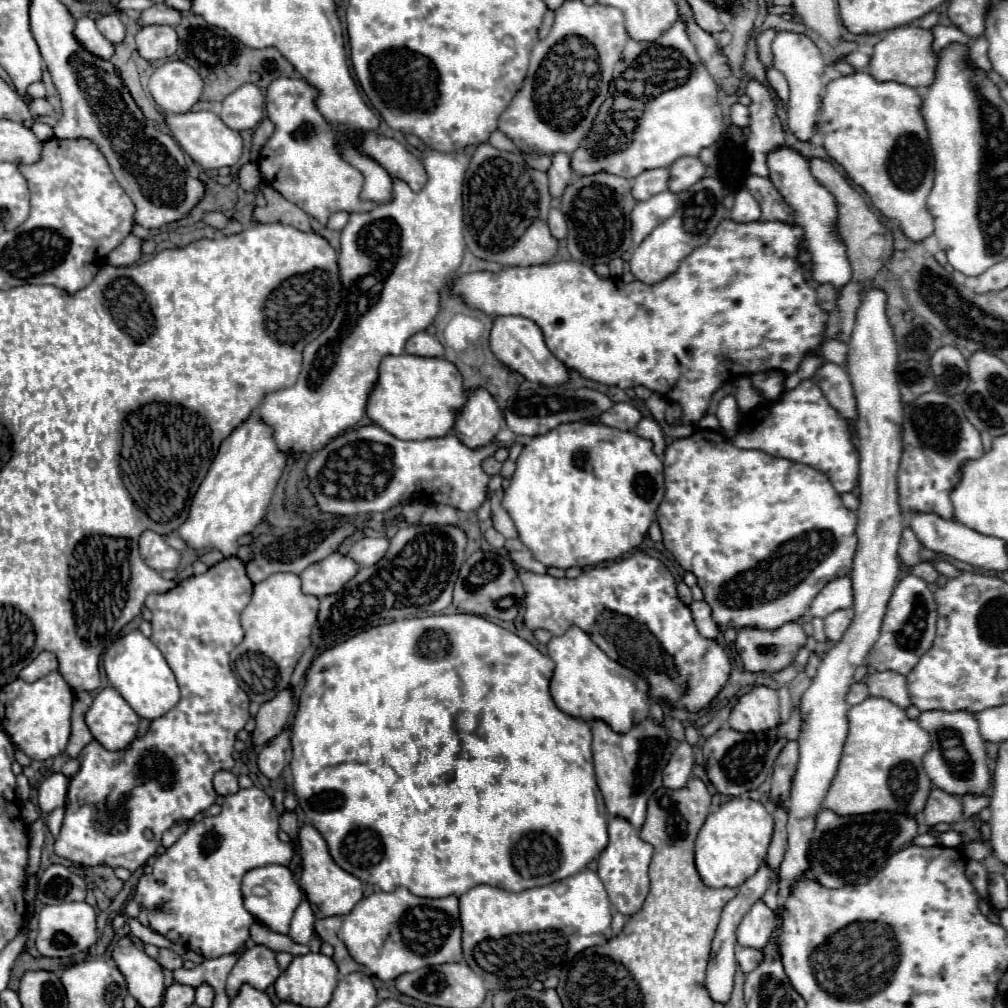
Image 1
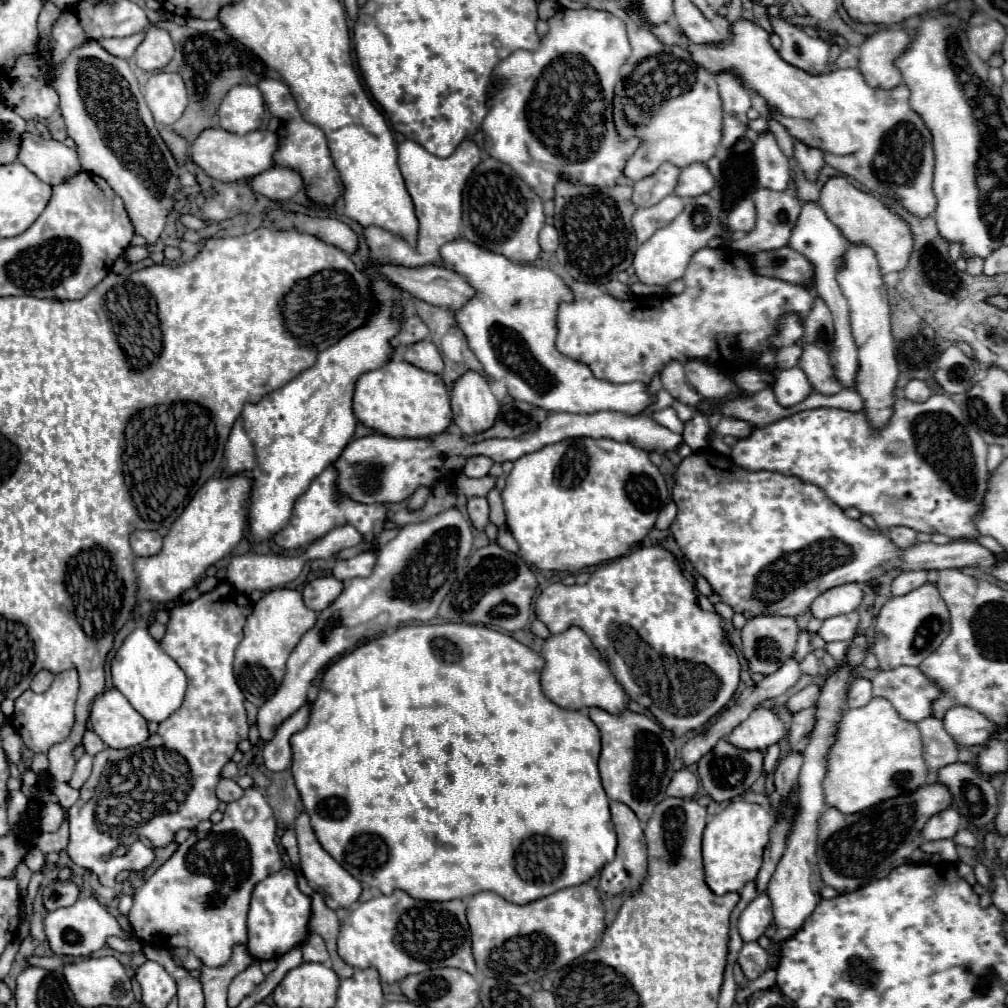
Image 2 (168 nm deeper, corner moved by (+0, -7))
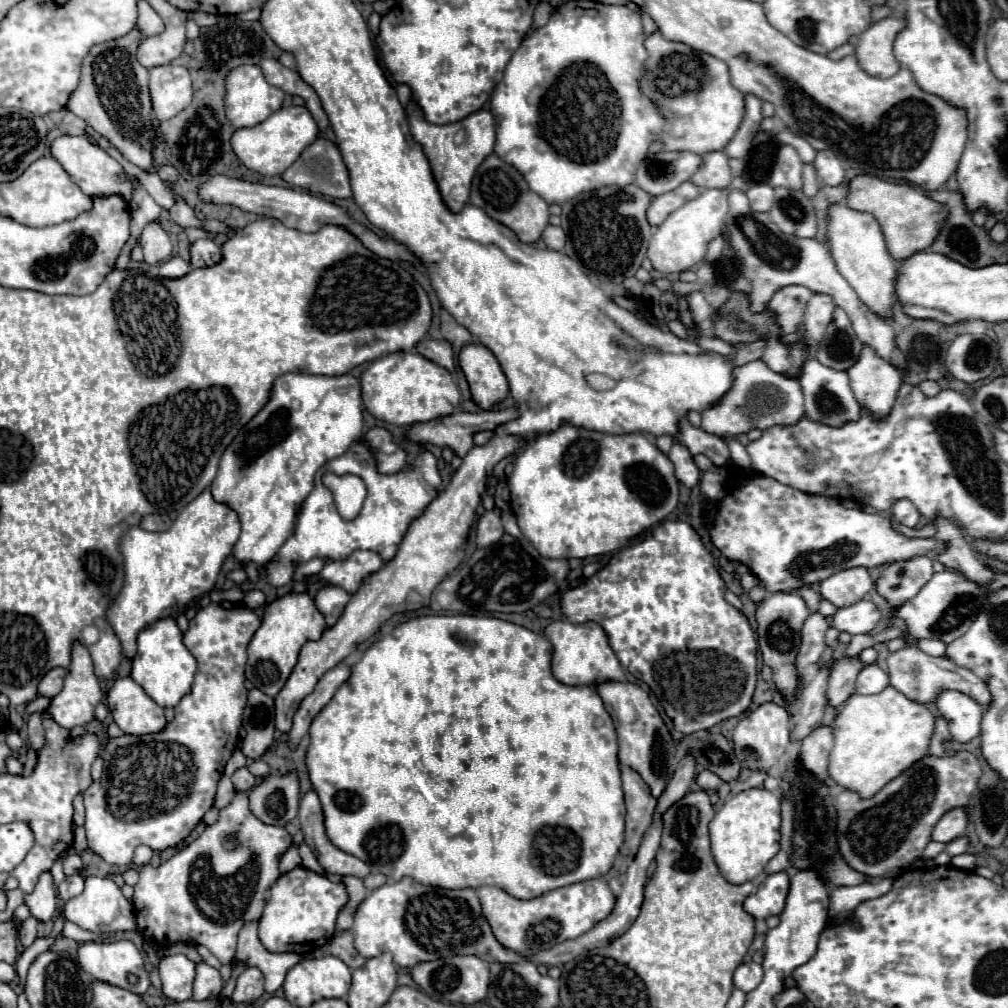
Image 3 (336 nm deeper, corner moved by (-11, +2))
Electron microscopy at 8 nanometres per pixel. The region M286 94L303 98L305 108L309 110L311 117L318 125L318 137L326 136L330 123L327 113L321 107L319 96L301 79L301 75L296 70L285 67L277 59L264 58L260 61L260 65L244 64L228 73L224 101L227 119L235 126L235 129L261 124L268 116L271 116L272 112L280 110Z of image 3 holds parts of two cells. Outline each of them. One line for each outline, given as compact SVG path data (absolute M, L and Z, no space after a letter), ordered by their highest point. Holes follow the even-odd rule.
M264 58L260 61L260 67L268 84L283 89L285 95L303 98L305 108L309 110L311 117L318 125L318 137L326 136L327 129L330 126L327 113L321 107L319 96L317 96L315 90L301 79L301 75L296 70L285 67L277 59Z
M244 64L232 69L226 81L224 108L227 119L235 129L252 127L261 124L272 112L280 110L286 95L283 89L268 84L260 65Z

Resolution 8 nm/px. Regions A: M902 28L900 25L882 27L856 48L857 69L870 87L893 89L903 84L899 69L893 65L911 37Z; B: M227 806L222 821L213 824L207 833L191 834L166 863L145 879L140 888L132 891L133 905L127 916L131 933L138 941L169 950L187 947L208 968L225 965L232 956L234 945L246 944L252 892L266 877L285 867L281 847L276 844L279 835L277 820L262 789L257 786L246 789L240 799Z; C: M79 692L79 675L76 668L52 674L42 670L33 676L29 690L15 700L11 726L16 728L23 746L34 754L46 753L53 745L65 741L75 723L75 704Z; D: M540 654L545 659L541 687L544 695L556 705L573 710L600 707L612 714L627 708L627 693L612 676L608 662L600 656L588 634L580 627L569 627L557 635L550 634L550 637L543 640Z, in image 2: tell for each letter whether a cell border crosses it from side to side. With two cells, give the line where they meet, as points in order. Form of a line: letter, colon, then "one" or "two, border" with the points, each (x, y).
A: one
B: one
C: two, border (55, 674), (49, 686), (43, 692), (36, 693), (29, 690)
D: one

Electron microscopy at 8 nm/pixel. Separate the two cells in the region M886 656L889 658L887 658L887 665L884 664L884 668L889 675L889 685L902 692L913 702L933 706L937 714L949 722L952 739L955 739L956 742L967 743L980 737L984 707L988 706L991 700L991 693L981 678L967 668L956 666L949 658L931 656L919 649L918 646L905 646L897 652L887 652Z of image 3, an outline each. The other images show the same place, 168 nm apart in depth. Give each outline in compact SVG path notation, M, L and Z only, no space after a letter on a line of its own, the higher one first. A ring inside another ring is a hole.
M905 646L897 652L887 652L886 656L889 658L887 658L887 665L884 664L884 668L889 675L889 685L902 692L913 702L933 706L939 693L955 690L967 694L983 707L989 705L991 693L985 682L971 670L956 666L949 658L931 656L918 646Z
M947 690L939 693L933 709L949 722L952 739L967 743L980 737L984 707L963 692Z

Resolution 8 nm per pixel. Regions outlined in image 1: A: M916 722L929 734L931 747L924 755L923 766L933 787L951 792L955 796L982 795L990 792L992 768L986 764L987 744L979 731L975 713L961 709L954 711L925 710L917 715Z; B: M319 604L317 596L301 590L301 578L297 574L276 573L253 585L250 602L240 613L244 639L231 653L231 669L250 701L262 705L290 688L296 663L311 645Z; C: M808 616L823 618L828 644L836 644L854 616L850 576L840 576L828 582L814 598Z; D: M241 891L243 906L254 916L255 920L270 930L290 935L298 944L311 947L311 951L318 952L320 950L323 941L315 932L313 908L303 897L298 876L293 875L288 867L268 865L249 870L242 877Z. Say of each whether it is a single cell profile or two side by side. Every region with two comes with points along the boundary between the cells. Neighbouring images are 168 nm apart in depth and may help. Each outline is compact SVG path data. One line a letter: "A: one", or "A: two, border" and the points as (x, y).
A: one
B: one
C: two, border (852, 608), (838, 609), (823, 618)
D: two, border (303, 897), (293, 911), (289, 923), (289, 934)

